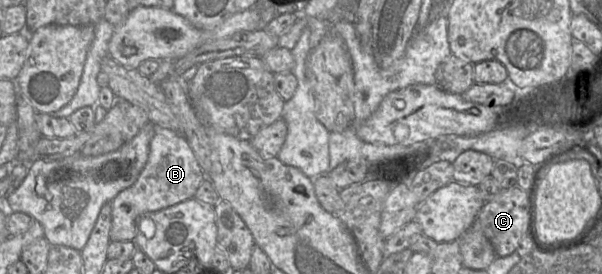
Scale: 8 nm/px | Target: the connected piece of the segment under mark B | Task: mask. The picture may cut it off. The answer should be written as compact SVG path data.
M154 125L154 135L149 144L149 153L146 165L137 180L130 187L119 192L111 201L112 222L110 241L134 241L136 237L136 219L146 213L155 212L194 198L195 192L205 179L205 174L200 168L196 157L182 134L170 129Z

